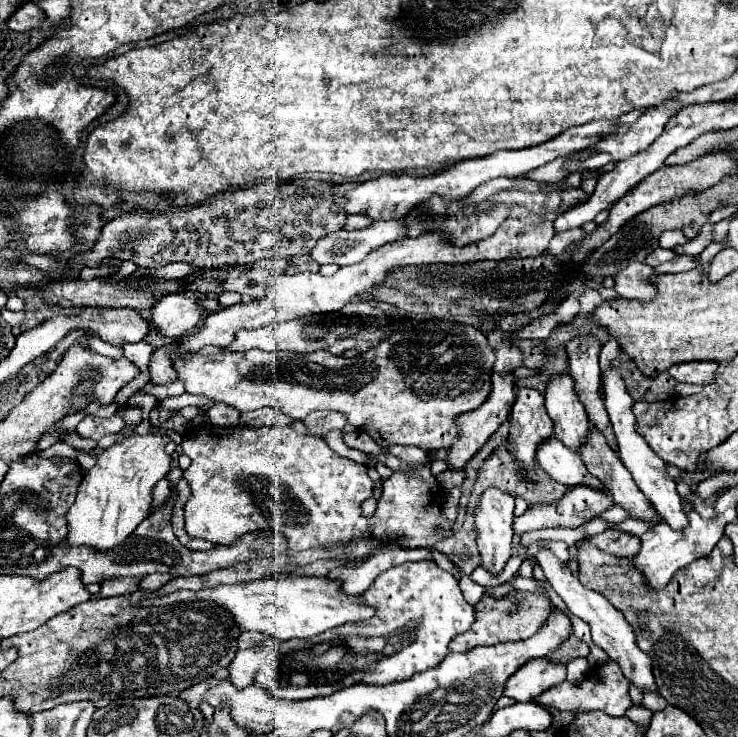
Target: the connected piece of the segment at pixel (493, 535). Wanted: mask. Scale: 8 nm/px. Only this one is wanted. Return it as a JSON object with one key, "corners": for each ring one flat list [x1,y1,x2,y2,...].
{"corners":[[487,488,485,494,481,496,481,502,475,510,475,526,479,532,477,538,477,546,481,552,481,566,497,576,507,560,511,558,511,540,513,540,513,508,515,508,515,500,511,496,507,496,505,492,497,490,497,488]]}

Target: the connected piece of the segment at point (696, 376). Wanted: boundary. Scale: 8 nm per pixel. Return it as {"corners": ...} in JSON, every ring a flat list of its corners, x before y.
{"corners":[[685,362,685,364,677,364,669,368,669,374,677,380,677,382,689,382,689,384,709,384,715,378,715,370,717,370,717,362]]}

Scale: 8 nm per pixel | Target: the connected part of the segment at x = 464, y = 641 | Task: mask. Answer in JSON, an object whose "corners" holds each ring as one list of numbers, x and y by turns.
{"corners":[[513,592,501,600,483,596,481,602,477,604,477,618,475,624,471,626,471,630,459,634,457,638,453,638,449,642,449,650,451,652,467,652,475,646,489,646,489,644,497,644,497,642,513,642,513,640,525,640,531,634,535,634,543,624,545,618,549,616,551,610,551,602,549,598,543,594,529,594,529,592,517,592,517,598,521,598,521,606,513,606]]}

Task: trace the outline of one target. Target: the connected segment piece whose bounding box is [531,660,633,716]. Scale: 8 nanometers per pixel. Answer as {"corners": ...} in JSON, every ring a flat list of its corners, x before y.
{"corners":[[609,660,603,666,597,666,597,674,585,678,579,684,569,684,567,680,545,690,541,696,533,698,531,702,551,706,557,710,573,710,573,712,591,712,591,710,601,710,609,716,625,716,625,712,633,706,629,698,629,682,625,682,625,676,621,674,617,662]]}

